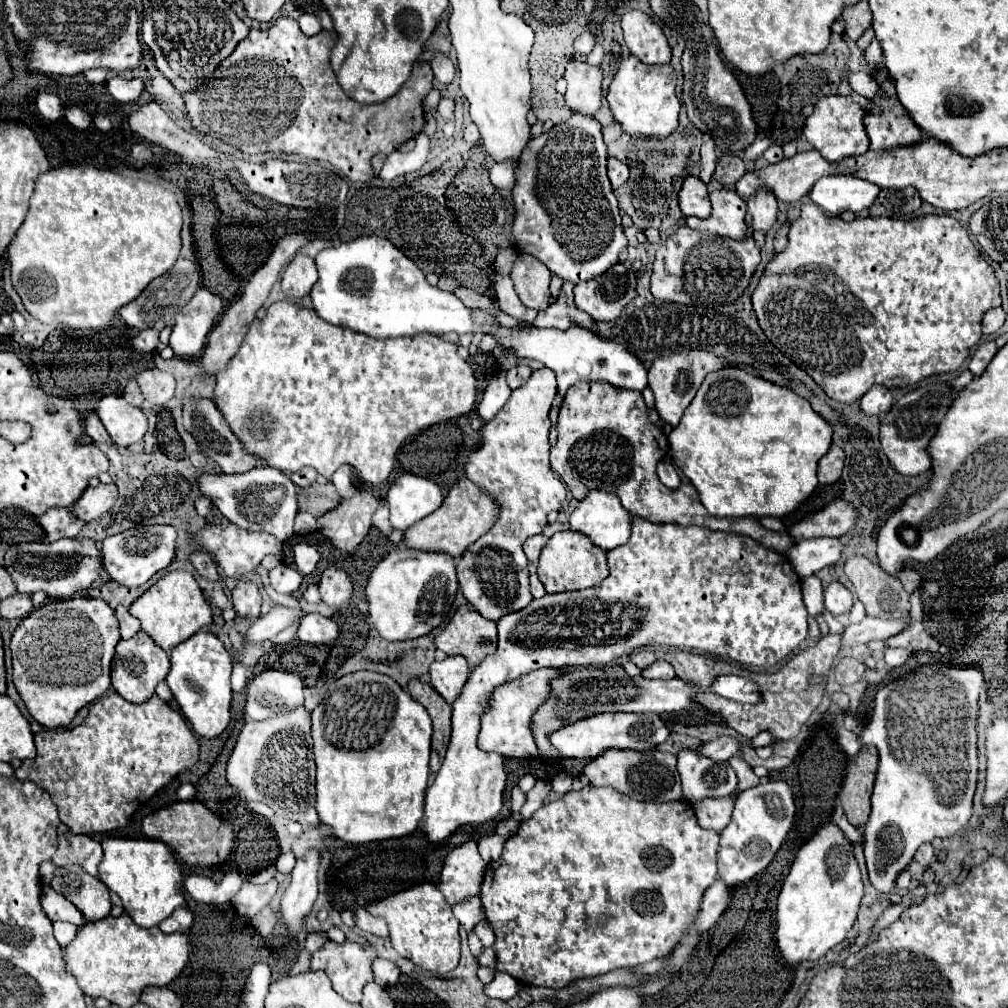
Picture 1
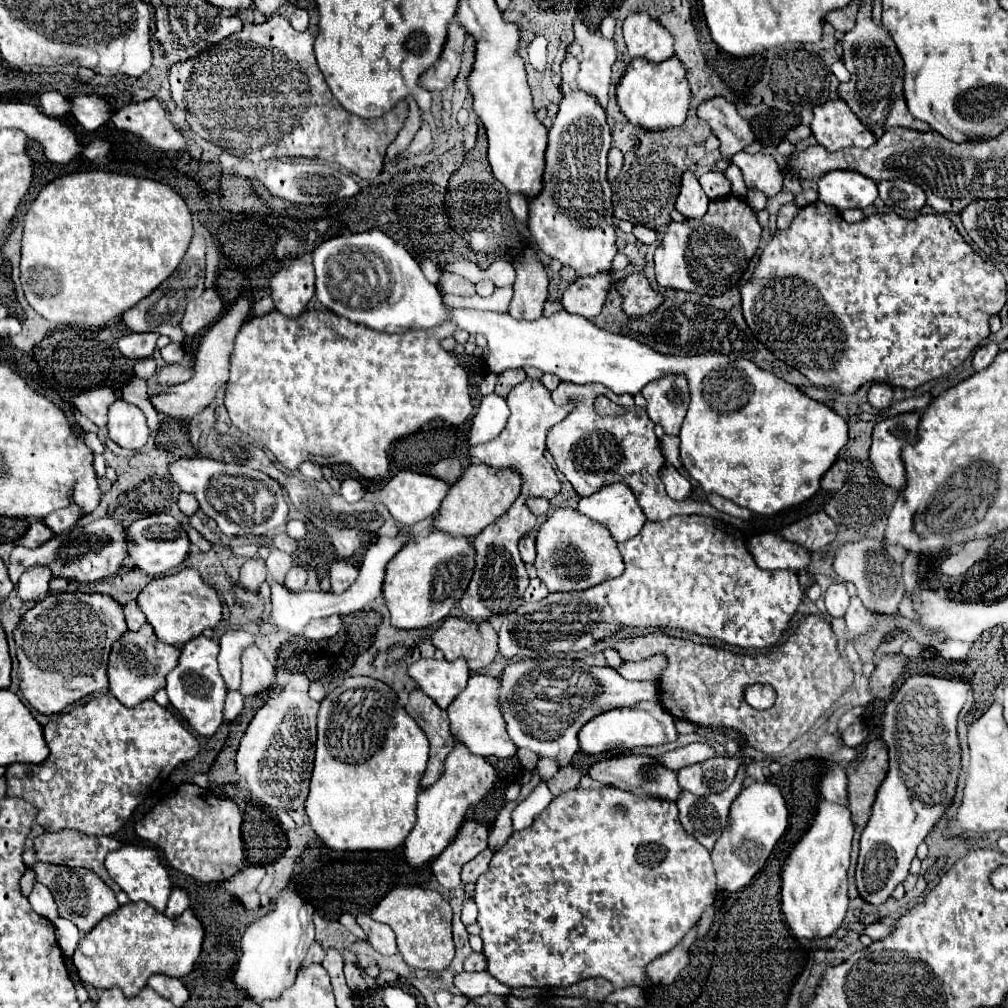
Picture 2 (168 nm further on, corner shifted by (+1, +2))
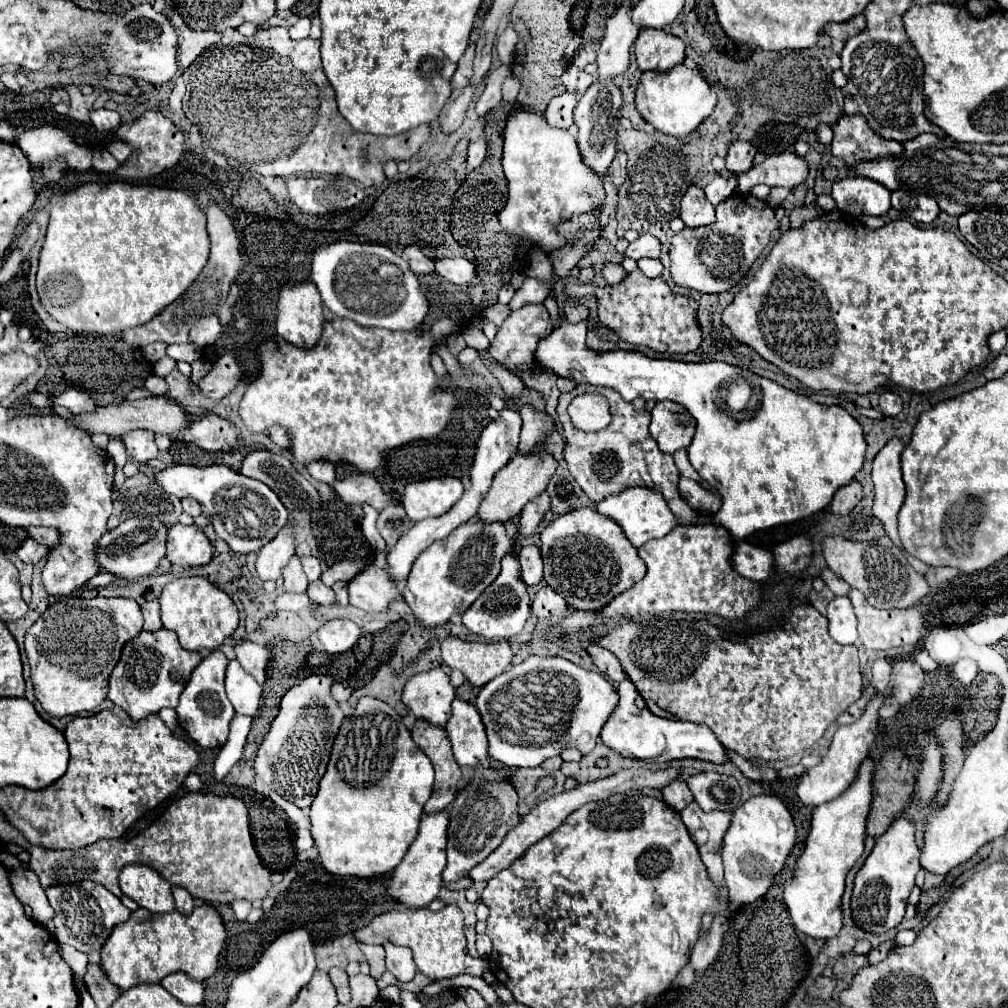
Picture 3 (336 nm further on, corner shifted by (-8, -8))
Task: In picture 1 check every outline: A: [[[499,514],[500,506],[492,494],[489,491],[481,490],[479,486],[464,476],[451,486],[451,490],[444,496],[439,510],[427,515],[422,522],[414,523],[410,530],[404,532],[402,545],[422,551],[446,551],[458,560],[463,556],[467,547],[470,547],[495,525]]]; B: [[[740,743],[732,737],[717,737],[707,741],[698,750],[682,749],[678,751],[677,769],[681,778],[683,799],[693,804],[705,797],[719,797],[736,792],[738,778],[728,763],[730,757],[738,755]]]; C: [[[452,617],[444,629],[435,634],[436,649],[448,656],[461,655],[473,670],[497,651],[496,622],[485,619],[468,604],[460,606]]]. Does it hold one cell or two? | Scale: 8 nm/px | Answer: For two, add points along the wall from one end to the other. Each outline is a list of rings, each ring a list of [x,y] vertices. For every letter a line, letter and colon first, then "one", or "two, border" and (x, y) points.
A: one
B: two, border (698, 749), (701, 754), (708, 758), (727, 761)
C: one

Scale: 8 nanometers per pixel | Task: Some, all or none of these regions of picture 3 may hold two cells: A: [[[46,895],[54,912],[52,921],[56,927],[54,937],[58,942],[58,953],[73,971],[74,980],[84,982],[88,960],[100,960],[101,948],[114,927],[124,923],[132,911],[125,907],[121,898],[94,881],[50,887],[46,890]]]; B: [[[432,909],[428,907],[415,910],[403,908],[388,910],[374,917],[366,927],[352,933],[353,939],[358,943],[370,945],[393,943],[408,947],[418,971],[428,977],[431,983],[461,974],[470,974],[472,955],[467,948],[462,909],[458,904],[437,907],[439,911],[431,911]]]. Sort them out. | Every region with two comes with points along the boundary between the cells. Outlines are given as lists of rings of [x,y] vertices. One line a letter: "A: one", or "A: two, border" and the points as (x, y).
A: two, border (58, 943), (71, 944), (80, 952), (83, 952), (88, 959)
B: one

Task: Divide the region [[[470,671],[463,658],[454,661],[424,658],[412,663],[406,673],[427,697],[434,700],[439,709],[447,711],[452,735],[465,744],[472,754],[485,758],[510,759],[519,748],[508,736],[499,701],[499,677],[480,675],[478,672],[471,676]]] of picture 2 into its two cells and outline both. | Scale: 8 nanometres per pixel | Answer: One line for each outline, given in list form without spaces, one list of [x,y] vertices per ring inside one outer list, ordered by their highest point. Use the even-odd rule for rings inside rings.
[[[424,658],[412,663],[406,673],[439,709],[448,709],[455,697],[466,689],[470,671],[463,658],[454,661]]]
[[[475,673],[470,676],[466,689],[455,697],[447,711],[452,735],[465,744],[469,751],[479,757],[510,759],[516,755],[518,747],[508,736],[506,721],[499,701],[500,680],[497,676]]]

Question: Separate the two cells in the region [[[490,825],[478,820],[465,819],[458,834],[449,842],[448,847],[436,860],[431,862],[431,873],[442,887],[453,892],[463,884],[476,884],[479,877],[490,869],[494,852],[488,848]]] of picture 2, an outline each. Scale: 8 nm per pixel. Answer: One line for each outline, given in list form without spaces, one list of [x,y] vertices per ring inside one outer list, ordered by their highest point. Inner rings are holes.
[[[465,819],[458,834],[436,860],[431,862],[431,873],[442,887],[453,892],[462,885],[462,868],[478,853],[488,848],[490,825]]]
[[[490,848],[484,849],[476,855],[472,861],[468,861],[462,868],[461,878],[463,884],[476,884],[479,877],[483,876],[490,869],[490,861],[494,852]]]

